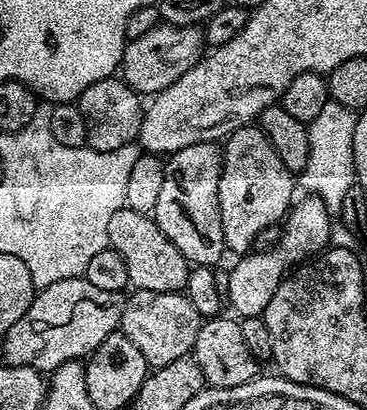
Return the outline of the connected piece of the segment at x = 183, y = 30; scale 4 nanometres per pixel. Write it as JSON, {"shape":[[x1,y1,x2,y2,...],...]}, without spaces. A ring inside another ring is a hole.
{"shape":[[160,22,142,36,127,43,120,65,121,77,139,95,158,95,201,59,205,44,203,31,199,27,172,26]]}

